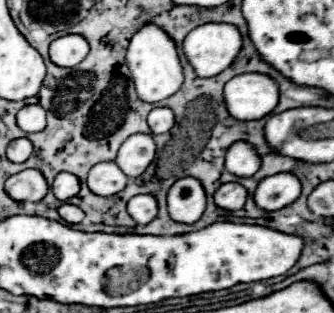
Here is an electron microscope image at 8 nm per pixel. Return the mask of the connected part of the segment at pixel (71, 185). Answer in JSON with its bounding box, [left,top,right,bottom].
[52,173,80,203]

